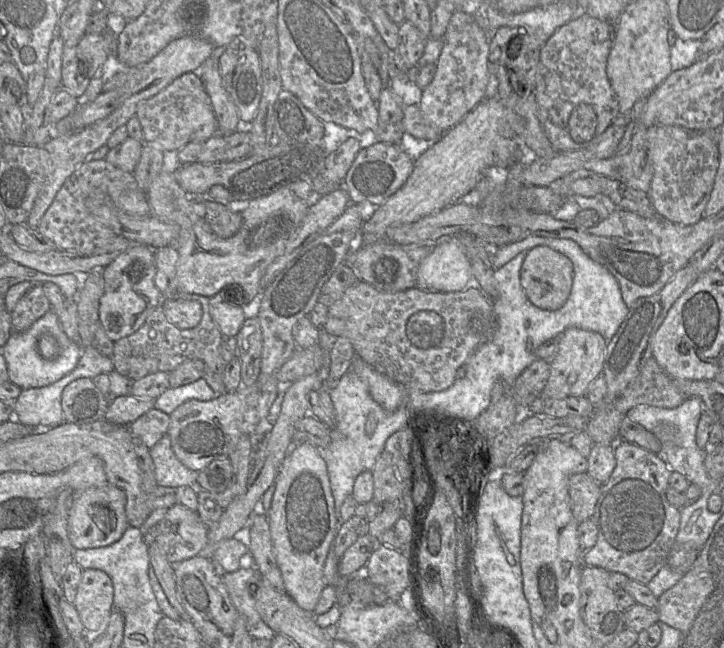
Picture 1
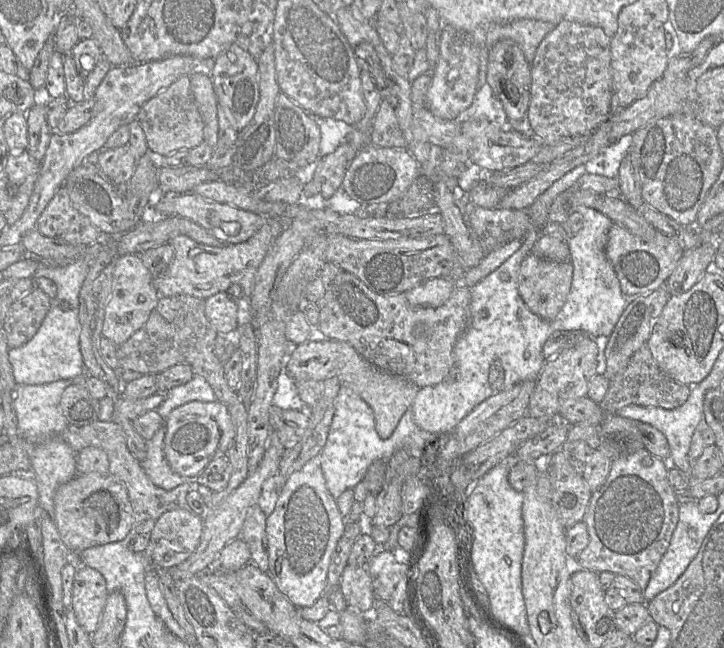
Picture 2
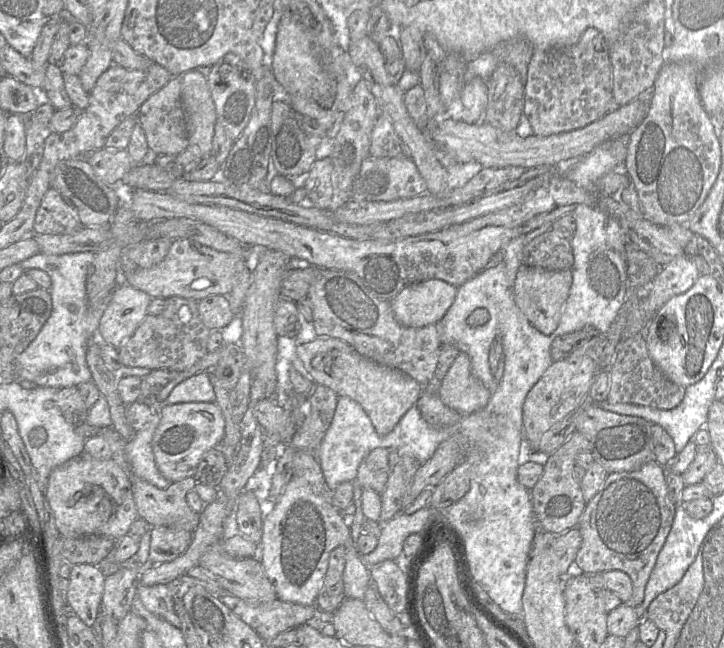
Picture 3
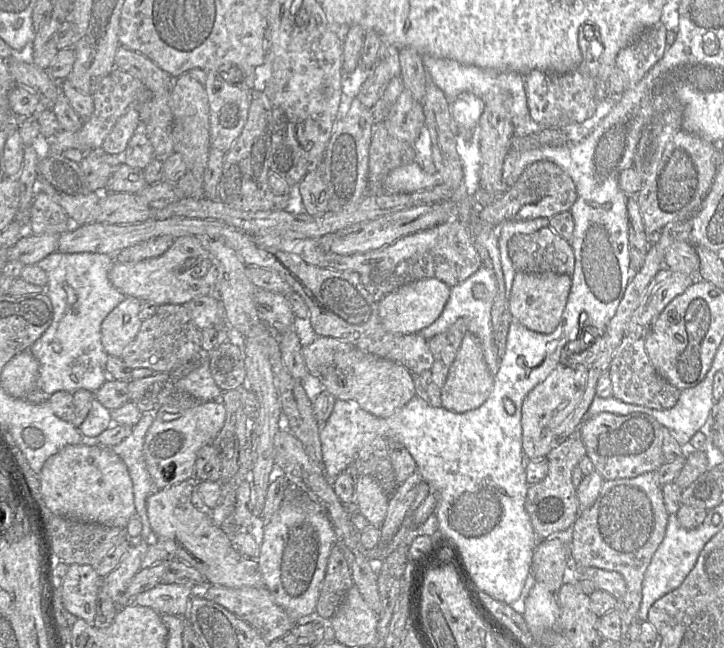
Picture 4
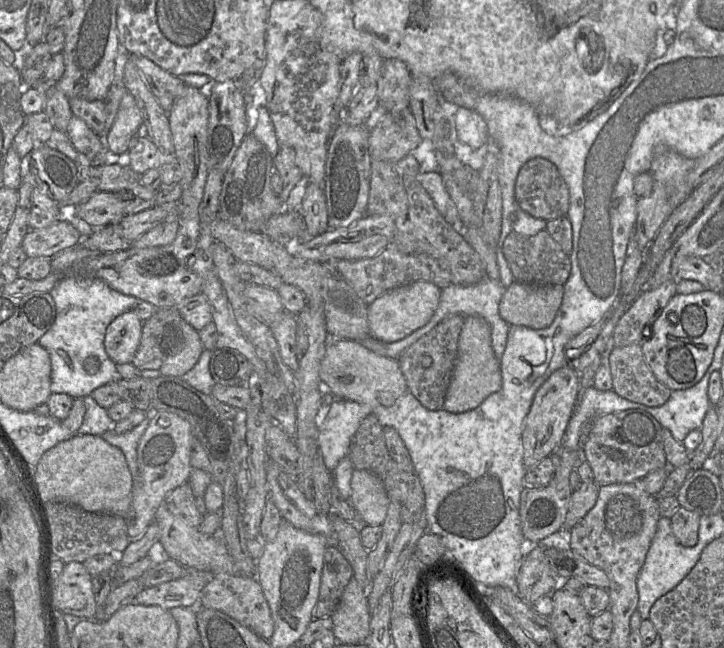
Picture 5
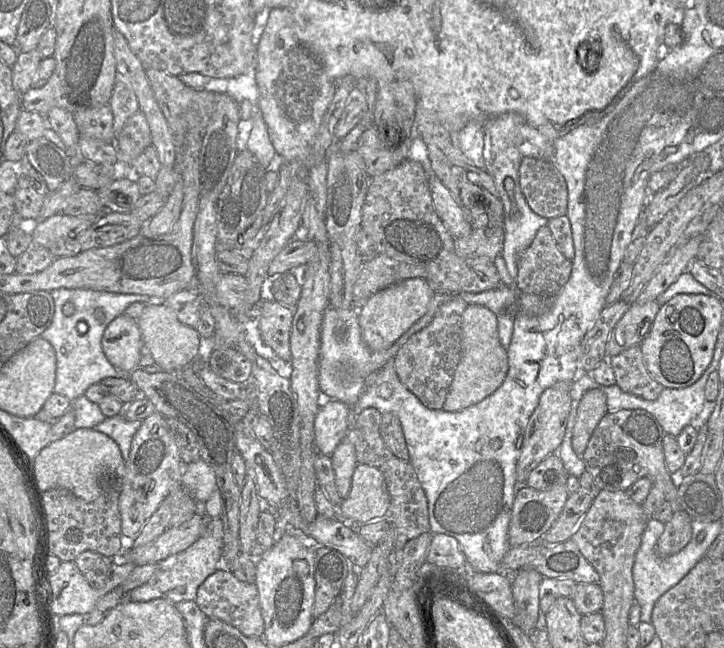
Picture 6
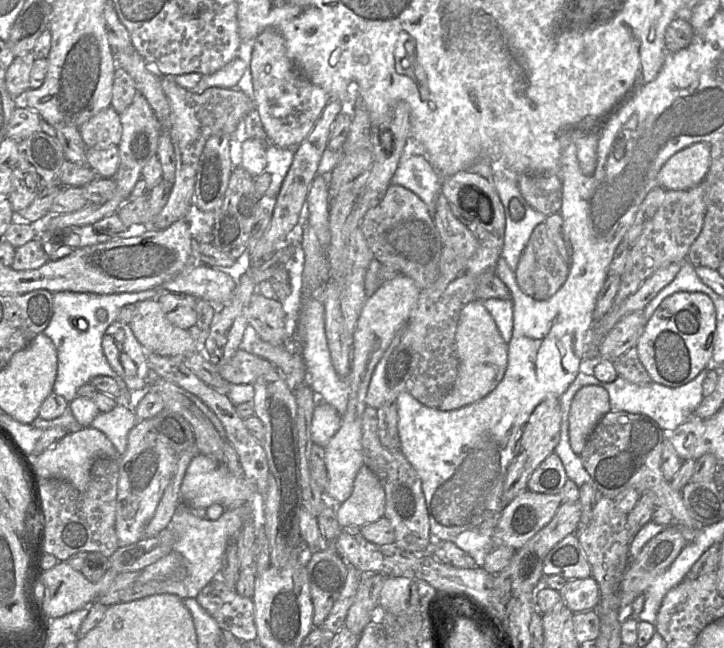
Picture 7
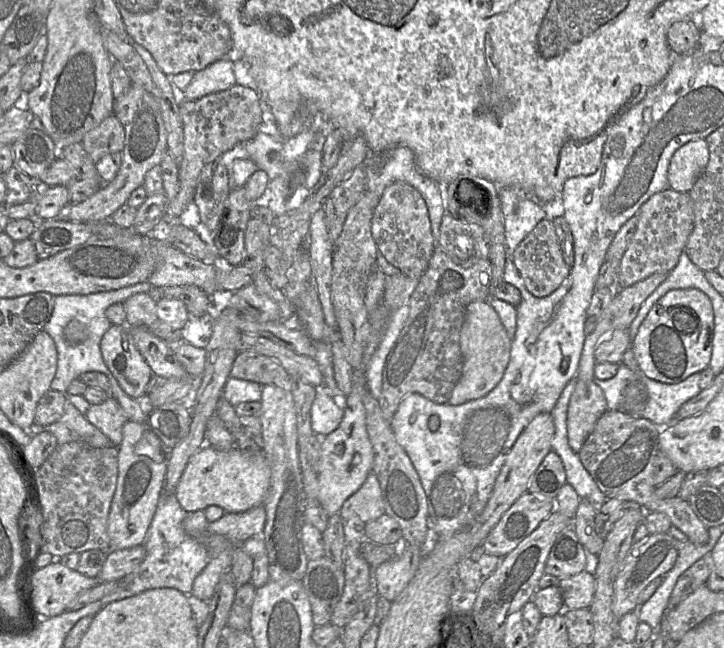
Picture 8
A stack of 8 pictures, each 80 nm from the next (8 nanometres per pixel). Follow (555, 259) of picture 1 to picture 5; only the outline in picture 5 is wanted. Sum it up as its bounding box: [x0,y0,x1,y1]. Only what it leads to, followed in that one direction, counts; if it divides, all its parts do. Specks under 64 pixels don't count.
[499,280,564,329]

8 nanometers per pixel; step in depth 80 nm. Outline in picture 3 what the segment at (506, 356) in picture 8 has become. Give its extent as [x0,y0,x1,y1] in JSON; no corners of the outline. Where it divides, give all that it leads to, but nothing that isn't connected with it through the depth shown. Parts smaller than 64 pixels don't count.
[438,353,491,415]

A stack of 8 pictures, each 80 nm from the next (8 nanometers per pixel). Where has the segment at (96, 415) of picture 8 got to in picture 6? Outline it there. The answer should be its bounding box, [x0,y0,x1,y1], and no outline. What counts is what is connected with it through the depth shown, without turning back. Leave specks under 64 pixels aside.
[94,414,142,463]

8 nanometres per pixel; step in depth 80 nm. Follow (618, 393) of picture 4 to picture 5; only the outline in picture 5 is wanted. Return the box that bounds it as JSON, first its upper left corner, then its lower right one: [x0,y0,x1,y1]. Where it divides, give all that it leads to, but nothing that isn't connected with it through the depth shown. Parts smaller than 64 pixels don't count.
[607,343,672,407]

